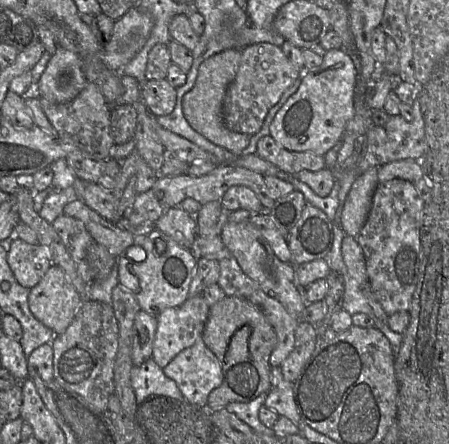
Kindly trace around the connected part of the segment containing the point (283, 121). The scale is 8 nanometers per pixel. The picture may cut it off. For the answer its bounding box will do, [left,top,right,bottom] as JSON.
[269,49,357,156]

